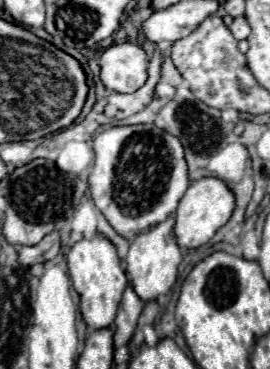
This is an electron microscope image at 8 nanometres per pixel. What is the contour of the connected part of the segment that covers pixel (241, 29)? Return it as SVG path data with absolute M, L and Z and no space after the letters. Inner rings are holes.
M238 16L238 18L234 18L230 30L232 30L232 34L234 34L236 40L244 40L244 38L248 38L248 34L250 34L250 26L248 26L248 22L246 22L246 16Z

